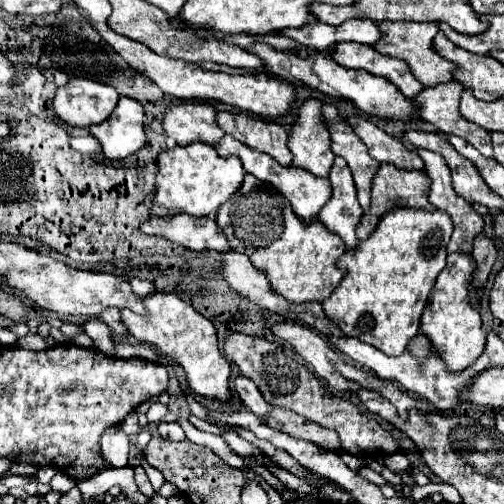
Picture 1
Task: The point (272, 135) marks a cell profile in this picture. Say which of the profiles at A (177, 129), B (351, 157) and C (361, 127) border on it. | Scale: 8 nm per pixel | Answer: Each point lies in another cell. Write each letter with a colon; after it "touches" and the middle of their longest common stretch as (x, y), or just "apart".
A: touches (218, 124)
B: apart
C: apart

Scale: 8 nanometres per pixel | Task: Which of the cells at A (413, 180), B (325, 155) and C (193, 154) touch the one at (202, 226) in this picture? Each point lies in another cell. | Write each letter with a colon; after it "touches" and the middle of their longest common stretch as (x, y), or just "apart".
A: apart
B: apart
C: touches (182, 213)

